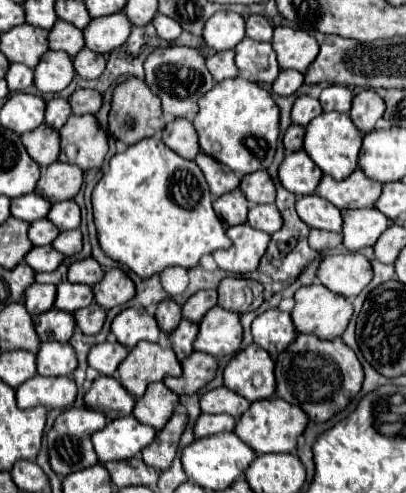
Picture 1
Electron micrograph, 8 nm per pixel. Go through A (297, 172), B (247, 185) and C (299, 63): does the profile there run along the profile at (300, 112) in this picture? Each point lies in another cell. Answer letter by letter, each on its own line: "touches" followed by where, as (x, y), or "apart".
A: apart
B: apart
C: apart

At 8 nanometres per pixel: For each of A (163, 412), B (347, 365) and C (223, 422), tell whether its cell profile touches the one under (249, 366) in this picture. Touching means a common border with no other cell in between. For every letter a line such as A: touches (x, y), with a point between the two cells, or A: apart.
A: apart
B: touches (274, 377)
C: apart

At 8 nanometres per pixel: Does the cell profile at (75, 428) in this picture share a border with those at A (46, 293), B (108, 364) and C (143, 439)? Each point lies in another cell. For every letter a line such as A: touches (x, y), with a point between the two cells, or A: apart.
A: apart
B: apart
C: touches (92, 442)

